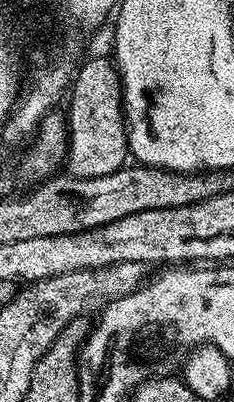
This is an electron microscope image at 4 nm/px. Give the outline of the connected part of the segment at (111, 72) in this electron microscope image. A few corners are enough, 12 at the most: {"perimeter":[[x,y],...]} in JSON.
{"perimeter":[[110,57],[76,69],[66,173],[124,169],[123,85]]}

